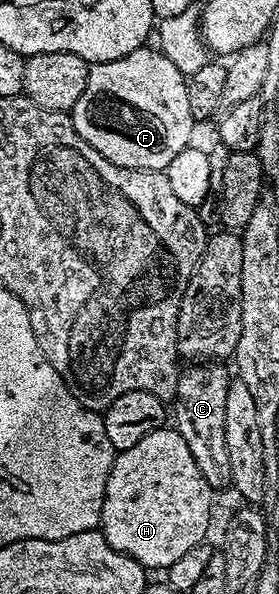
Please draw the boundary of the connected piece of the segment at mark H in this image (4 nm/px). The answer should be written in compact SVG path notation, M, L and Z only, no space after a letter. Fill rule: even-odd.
M164 428L149 432L145 440L115 455L105 484L101 533L113 548L117 548L117 552L137 560L148 571L166 572L180 556L189 552L189 548L200 545L206 539L203 537L211 526L211 497L211 486L205 476L201 476L201 468L197 468L197 460L193 460L193 452L189 452L189 444L185 444L179 431Z

